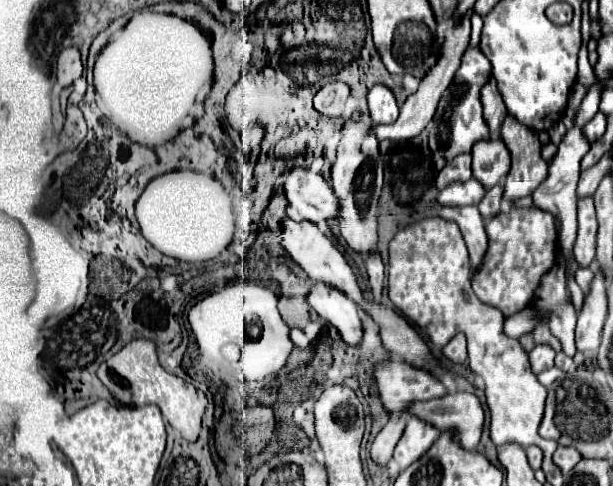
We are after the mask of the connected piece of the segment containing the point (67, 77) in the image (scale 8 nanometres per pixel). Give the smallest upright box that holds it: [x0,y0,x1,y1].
[57,47,83,87]

